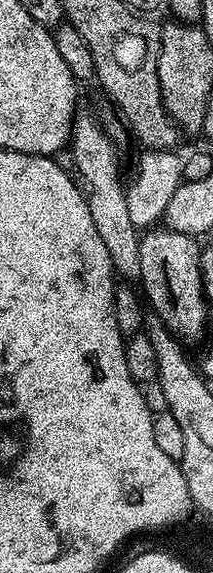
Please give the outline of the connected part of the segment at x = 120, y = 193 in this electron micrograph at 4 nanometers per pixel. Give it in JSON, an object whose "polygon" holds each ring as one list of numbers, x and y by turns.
{"polygon":[[78,111,75,115,72,141,73,160,83,183,83,190,90,208,90,216,105,248,109,251,111,267,118,277,127,282,137,282,140,278,139,230,130,219,127,209,126,187,119,174,118,150,111,138,104,132,102,123,94,113]]}

